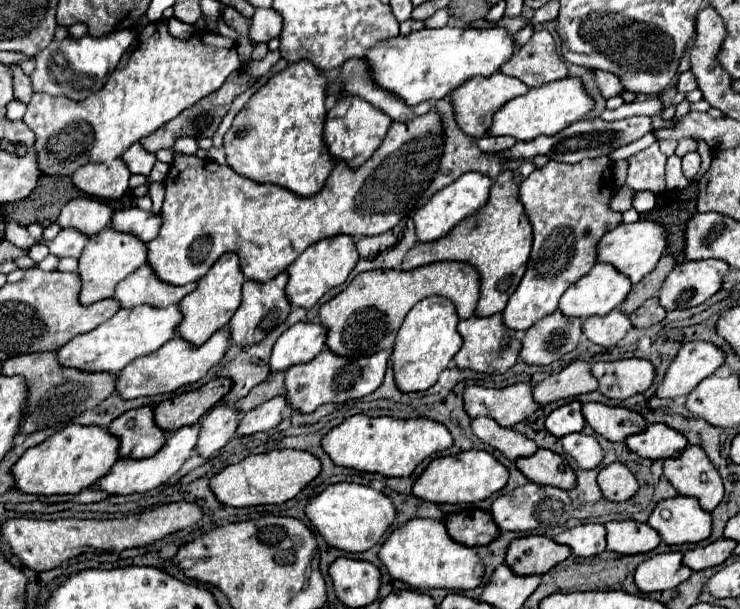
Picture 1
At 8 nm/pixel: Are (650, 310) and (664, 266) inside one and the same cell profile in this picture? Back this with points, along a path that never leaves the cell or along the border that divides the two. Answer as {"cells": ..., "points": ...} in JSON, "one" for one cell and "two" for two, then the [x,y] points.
{"cells":"two","points":[[629,316],[631,315],[631,313],[634,313],[645,301],[648,301],[653,297],[658,297]]}

